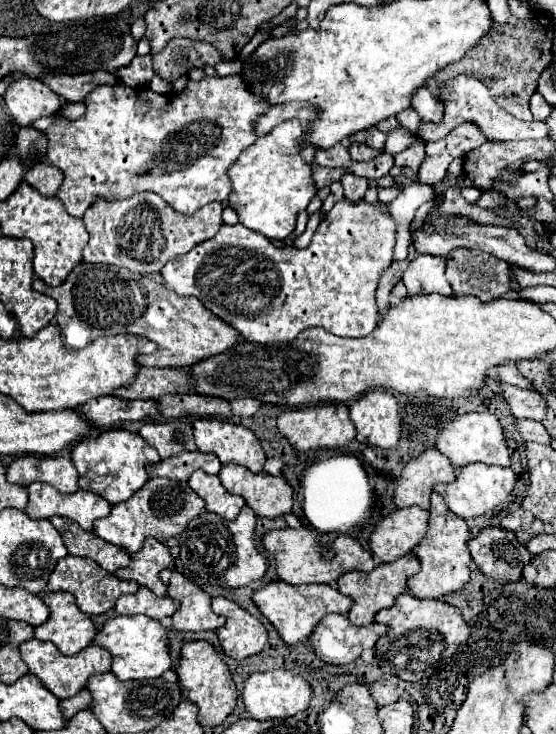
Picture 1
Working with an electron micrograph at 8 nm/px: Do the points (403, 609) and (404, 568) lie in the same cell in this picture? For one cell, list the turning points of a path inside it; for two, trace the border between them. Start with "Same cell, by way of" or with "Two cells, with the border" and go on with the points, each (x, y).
Two cells, with the border (375, 621), (374, 618), (380, 610), (391, 608), (395, 604), (396, 598), (408, 591)

